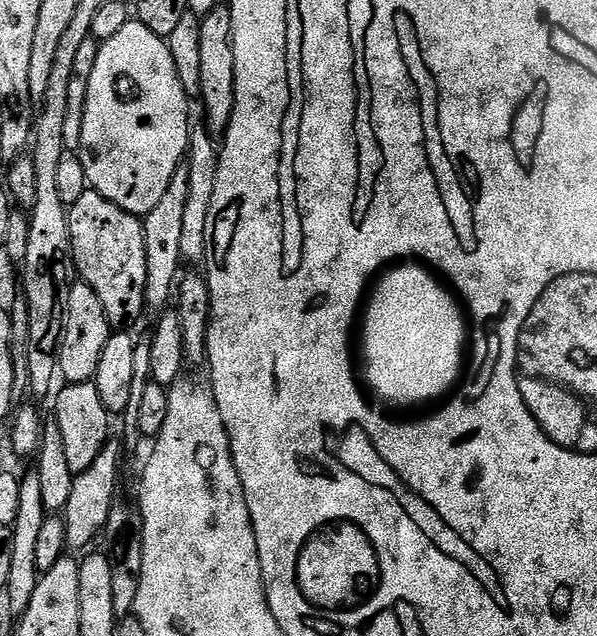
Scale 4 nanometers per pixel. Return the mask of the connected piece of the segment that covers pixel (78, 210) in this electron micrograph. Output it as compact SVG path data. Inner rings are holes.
M93 190L80 194L80 199L69 205L68 211L74 266L81 283L89 286L96 294L96 298L100 298L100 306L104 306L106 321L110 323L111 329L129 329L131 327L129 324L133 320L140 319L142 312L147 311L146 275L148 266L144 258L144 230L141 219L133 216L131 212L125 212L120 206L108 202L108 198L104 198L99 192Z

